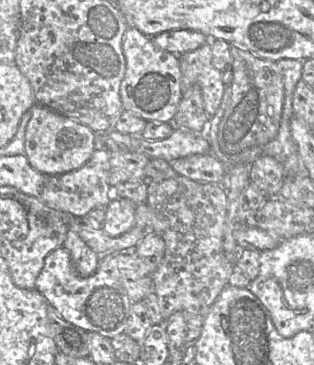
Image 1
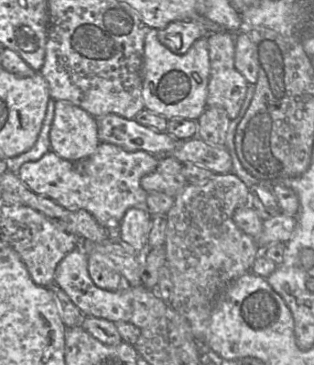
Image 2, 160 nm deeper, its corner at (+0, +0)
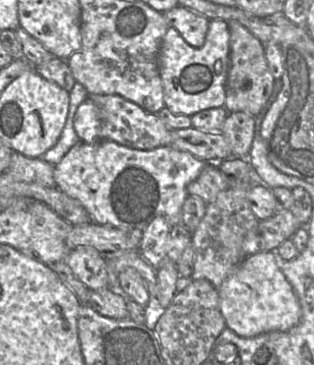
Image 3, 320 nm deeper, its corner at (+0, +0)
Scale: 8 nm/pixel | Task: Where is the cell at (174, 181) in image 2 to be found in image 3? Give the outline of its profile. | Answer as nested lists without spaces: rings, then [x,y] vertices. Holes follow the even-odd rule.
[[[208,165],[198,178],[187,186],[187,192],[190,196],[198,196],[209,203],[214,201],[220,192],[229,189],[238,181],[241,180],[234,180],[216,166]]]

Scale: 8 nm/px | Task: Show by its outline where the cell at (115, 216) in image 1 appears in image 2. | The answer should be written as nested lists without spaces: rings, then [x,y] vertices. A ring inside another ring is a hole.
[[[130,208],[119,223],[120,241],[130,245],[137,253],[148,245],[151,215],[145,208]]]

